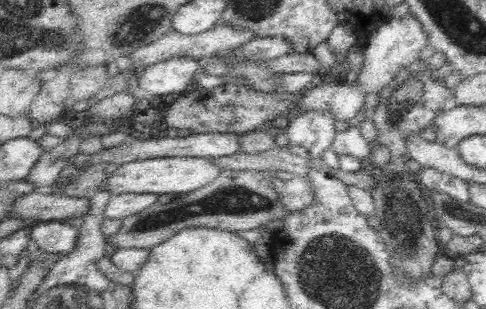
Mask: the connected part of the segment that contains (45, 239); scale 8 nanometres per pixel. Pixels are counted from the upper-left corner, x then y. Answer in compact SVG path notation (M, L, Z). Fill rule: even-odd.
M59 220L43 221L29 228L29 237L46 253L67 254L78 237L77 228Z

